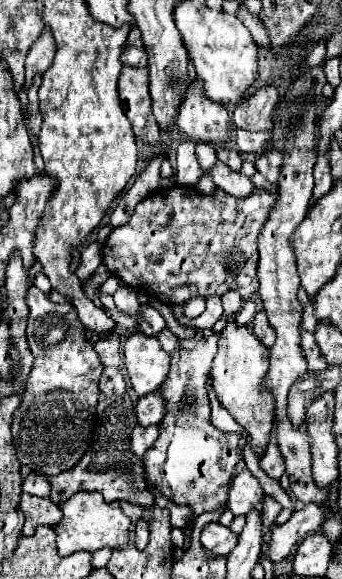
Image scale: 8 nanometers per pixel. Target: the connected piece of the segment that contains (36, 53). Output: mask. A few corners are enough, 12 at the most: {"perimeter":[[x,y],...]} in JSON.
{"perimeter":[[49,27],[27,55],[25,91],[55,59]]}

